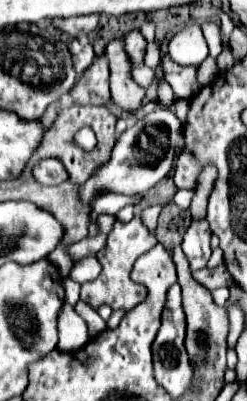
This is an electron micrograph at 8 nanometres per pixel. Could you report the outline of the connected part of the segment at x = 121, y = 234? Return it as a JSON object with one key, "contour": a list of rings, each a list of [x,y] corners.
{"contour":[[[139,214],[133,216],[133,220],[127,224],[115,222],[113,230],[107,236],[107,246],[97,252],[97,260],[103,270],[93,282],[81,284],[81,300],[87,302],[95,310],[99,310],[99,306],[103,306],[103,304],[111,306],[113,310],[127,310],[127,312],[133,306],[137,306],[137,302],[141,302],[141,298],[145,298],[145,288],[131,282],[129,274],[131,274],[135,260],[141,254],[145,254],[147,250],[151,250],[155,244],[157,244],[157,238],[147,230],[147,226],[143,224]]]}

